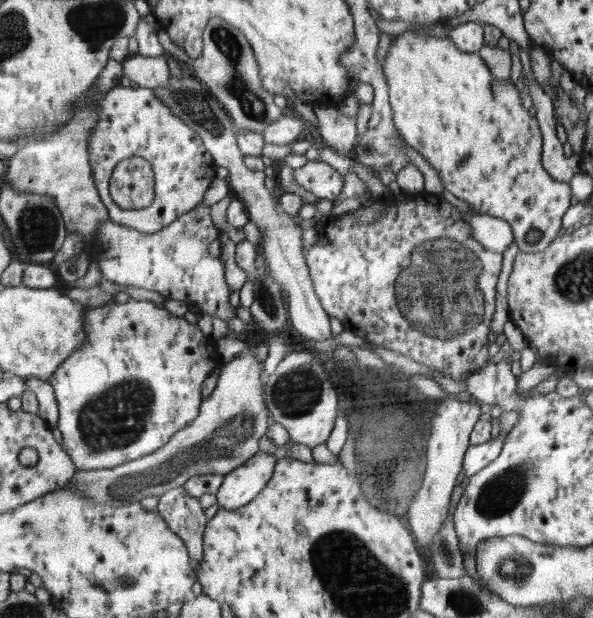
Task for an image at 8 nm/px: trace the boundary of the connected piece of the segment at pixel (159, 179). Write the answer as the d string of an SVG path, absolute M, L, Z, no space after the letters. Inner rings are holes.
M95 82L72 109L75 115L92 102L92 96L96 96L94 106L98 111L98 122L89 139L89 160L97 191L108 209L109 220L136 231L156 233L169 226L174 219L200 206L214 179L213 157L202 144L200 135L174 116L170 107L166 107L150 88L116 85L102 95L98 92L98 83ZM134 156L142 157L152 165L155 174L154 200L142 209L122 209L109 194L109 178L118 162Z

